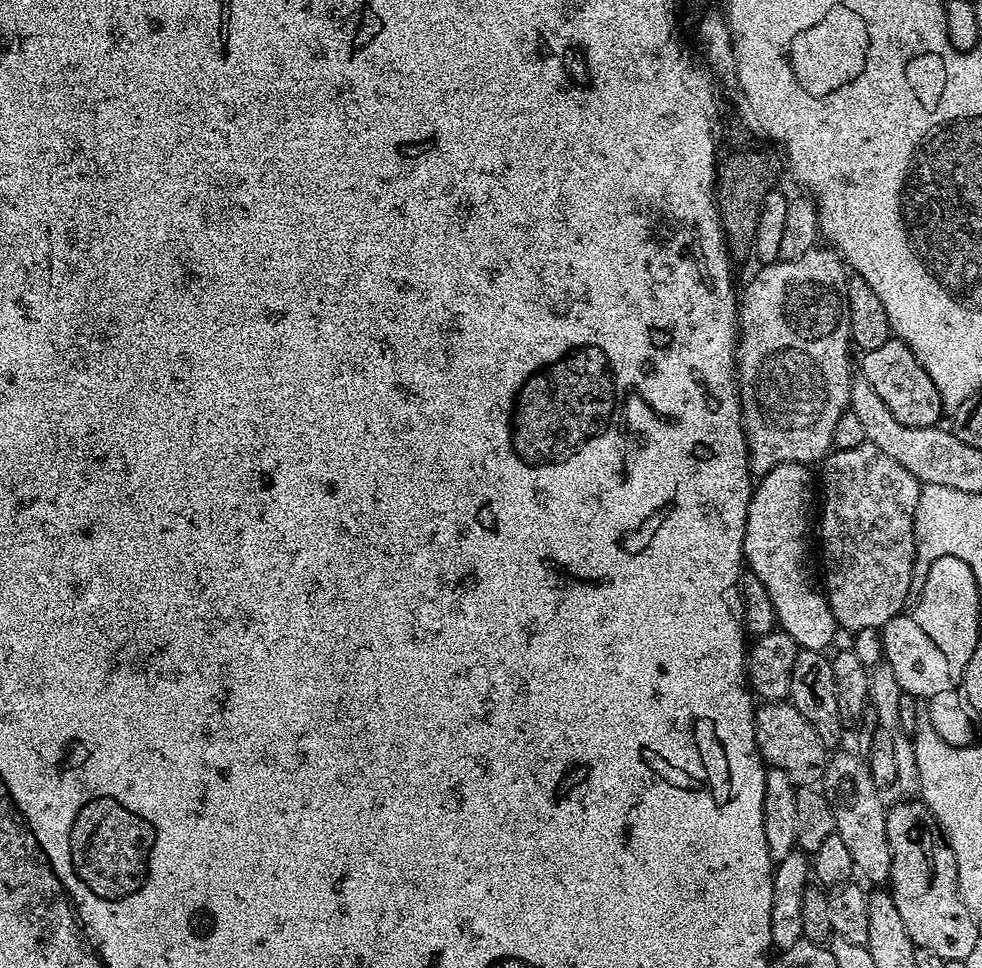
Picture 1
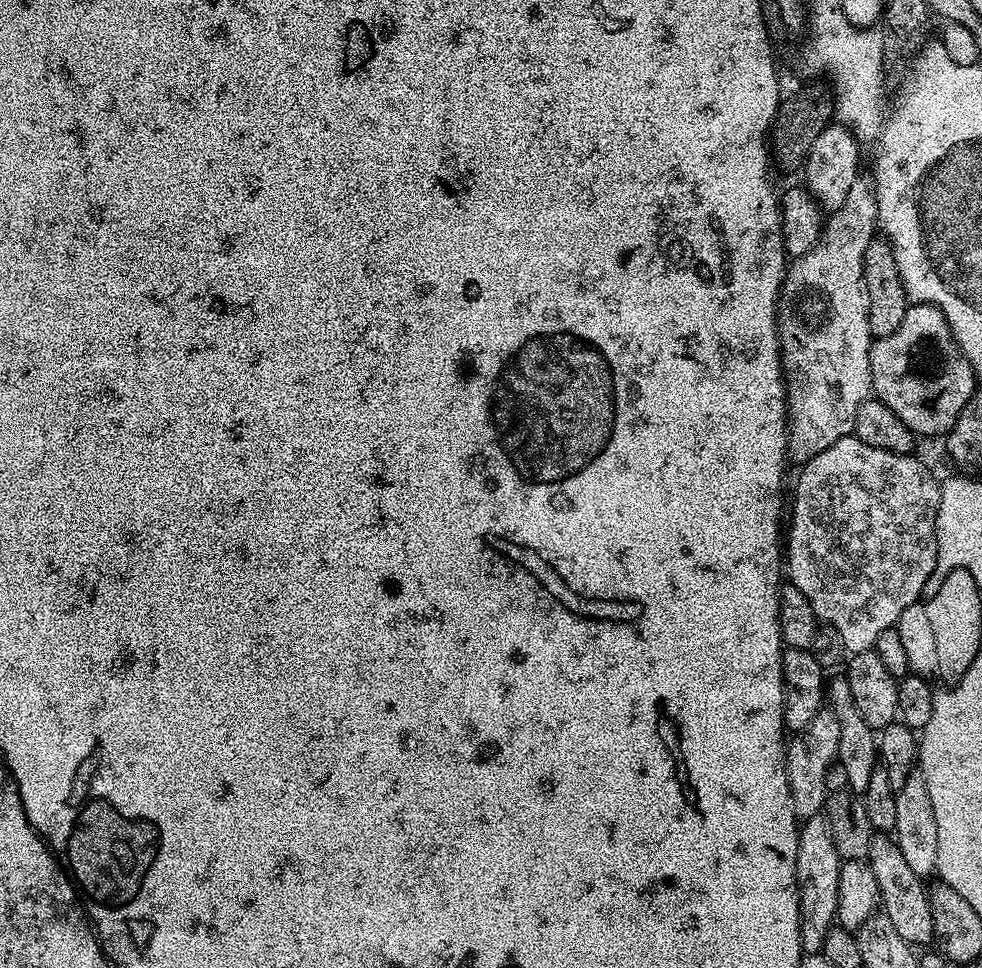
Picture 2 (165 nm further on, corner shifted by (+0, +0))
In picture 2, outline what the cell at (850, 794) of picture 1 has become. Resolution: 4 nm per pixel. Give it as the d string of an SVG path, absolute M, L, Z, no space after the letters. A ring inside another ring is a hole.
M884 834L873 835L867 861L870 870L874 870L875 881L878 882L882 914L890 918L894 930L898 930L898 934L907 944L931 945L928 943L936 936L932 897L929 889L924 889L925 881L918 874L914 874L914 870L910 870L910 865L906 863L906 858L902 858L902 850L898 850L895 839Z

